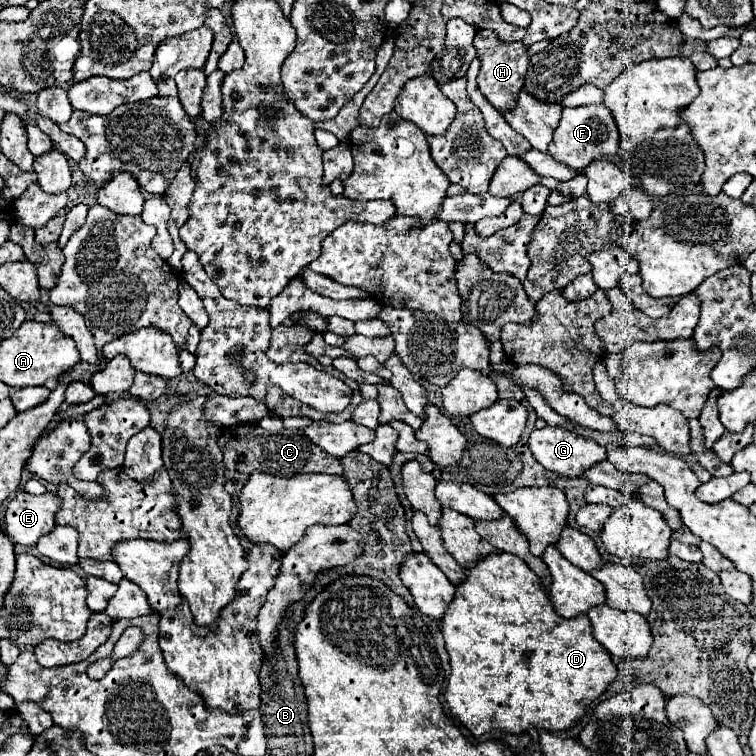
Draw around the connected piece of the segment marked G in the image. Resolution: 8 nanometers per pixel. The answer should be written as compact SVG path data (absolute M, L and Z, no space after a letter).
M545 426L541 430L533 430L529 436L529 448L541 466L545 466L547 470L565 474L569 478L583 476L583 472L587 468L591 468L593 464L603 462L607 458L605 446L599 446L593 438L585 438L585 436L577 434L575 430L567 430L563 426Z

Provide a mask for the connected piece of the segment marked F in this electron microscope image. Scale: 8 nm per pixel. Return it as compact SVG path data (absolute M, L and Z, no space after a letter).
M575 106L575 108L563 108L561 122L553 134L553 142L549 144L549 154L571 166L573 170L583 170L589 162L599 158L609 158L617 154L619 150L619 130L613 114L601 106Z

